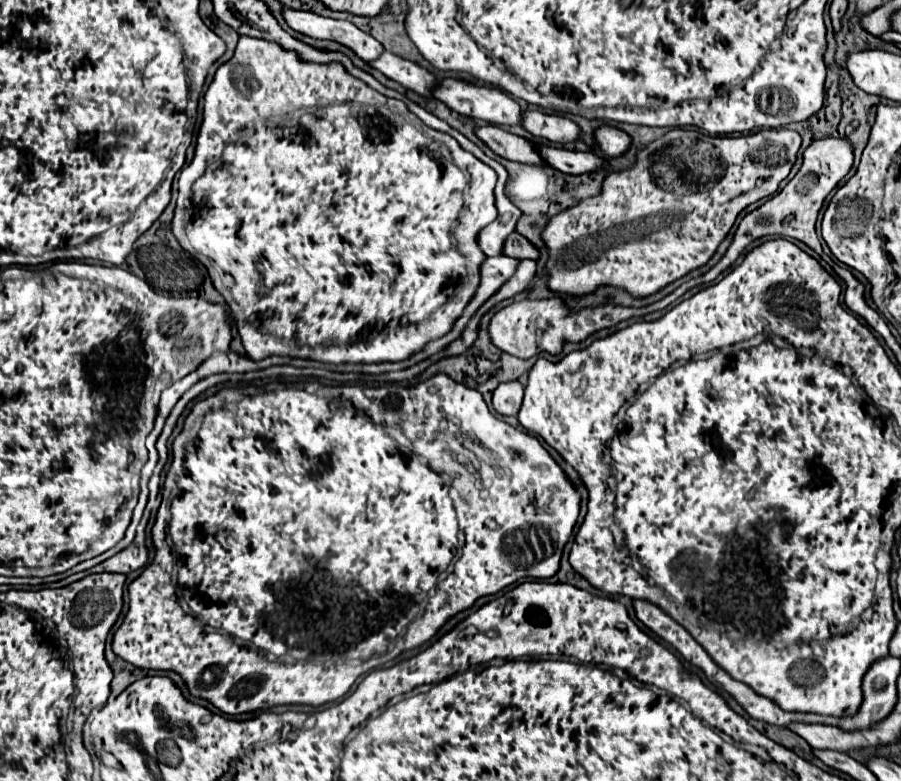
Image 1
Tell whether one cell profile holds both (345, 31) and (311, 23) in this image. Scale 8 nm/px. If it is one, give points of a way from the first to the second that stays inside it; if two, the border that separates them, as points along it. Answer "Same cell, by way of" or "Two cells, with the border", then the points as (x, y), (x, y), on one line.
Same cell, by way of (330, 24)

